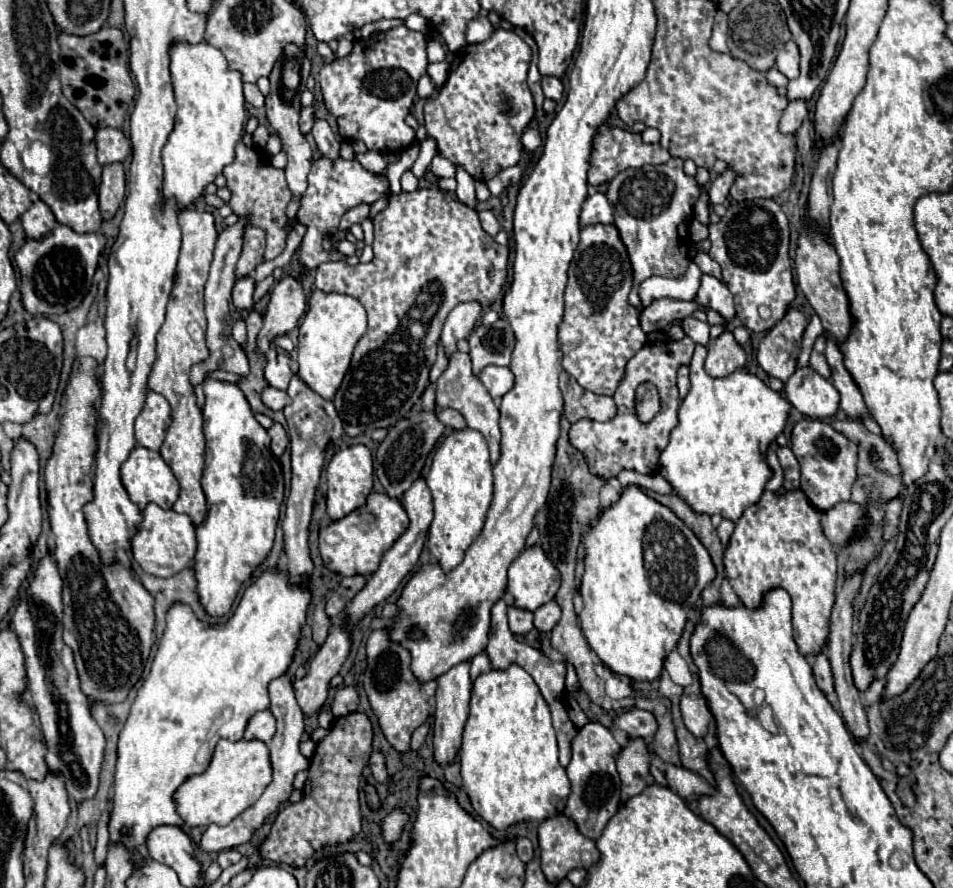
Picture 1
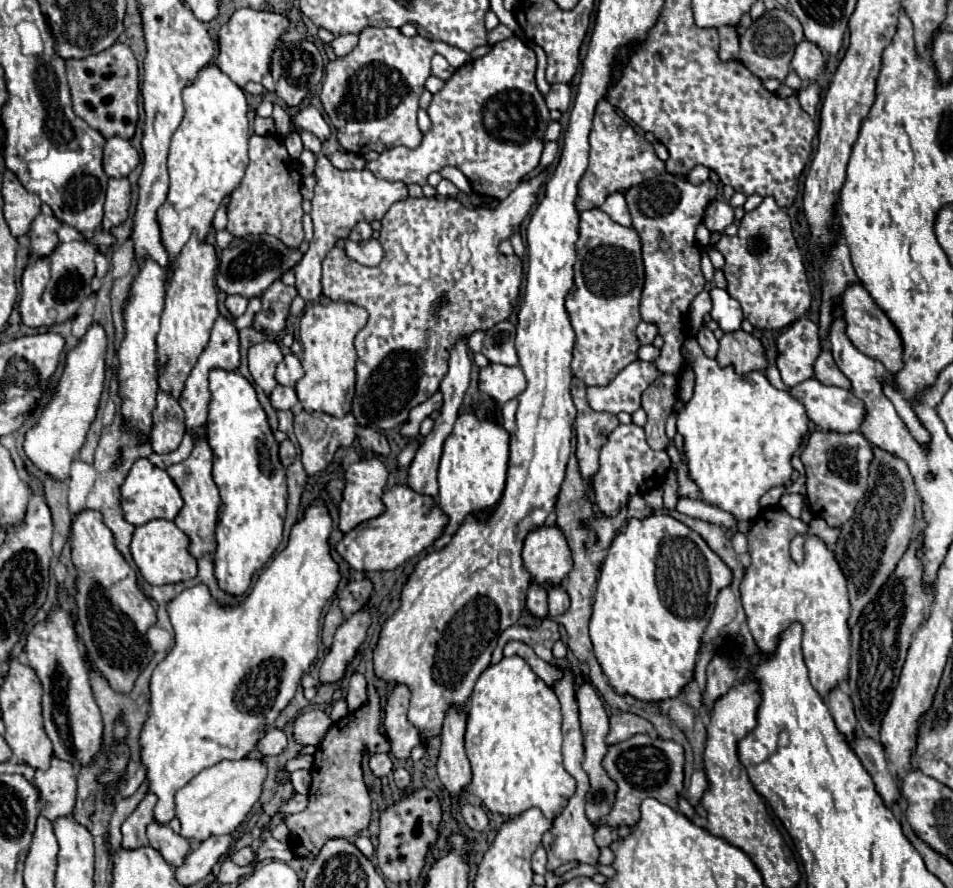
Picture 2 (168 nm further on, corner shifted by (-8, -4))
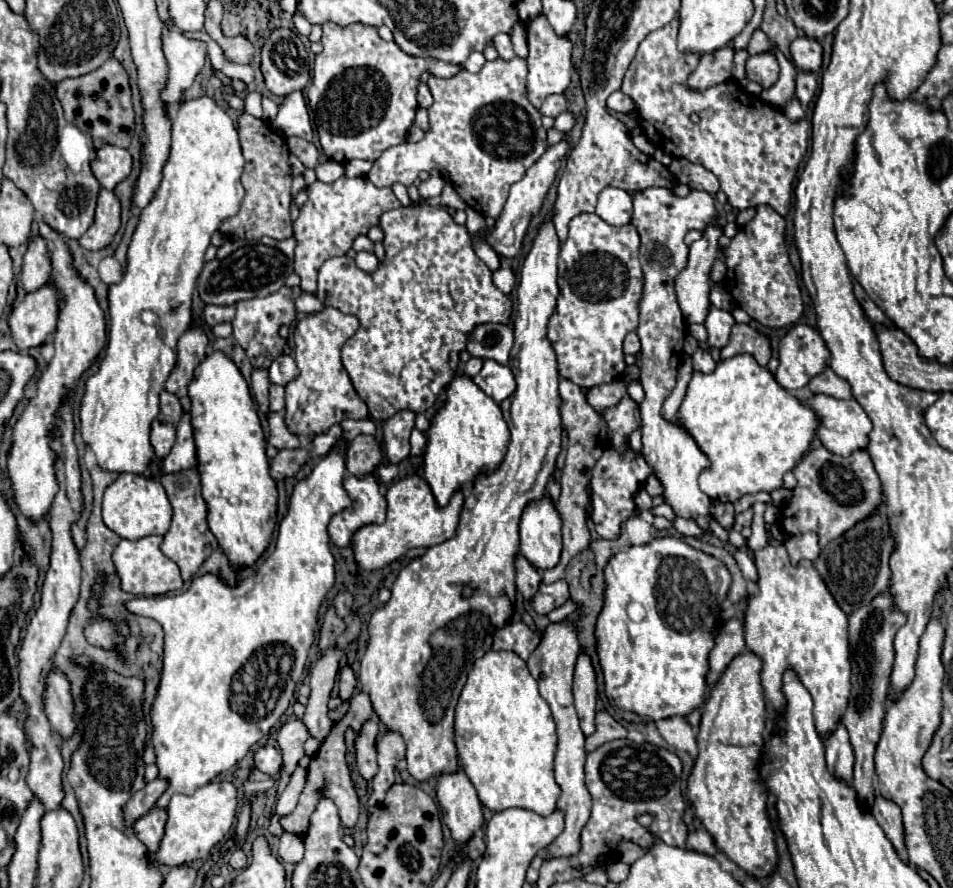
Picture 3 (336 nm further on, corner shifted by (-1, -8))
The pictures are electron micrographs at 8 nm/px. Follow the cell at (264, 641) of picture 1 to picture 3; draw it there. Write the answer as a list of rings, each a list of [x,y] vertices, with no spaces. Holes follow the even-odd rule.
[[[340,438],[334,448],[314,466],[314,470],[300,480],[294,486],[294,492],[290,496],[290,504],[288,504],[288,514],[284,516],[284,520],[280,522],[278,528],[278,540],[276,540],[276,548],[274,552],[258,566],[258,570],[248,576],[242,578],[238,584],[230,586],[226,584],[220,576],[216,574],[204,574],[192,580],[190,588],[184,594],[178,596],[156,596],[156,598],[132,598],[128,602],[124,602],[126,610],[130,614],[136,616],[148,616],[154,618],[156,622],[162,624],[164,634],[166,634],[166,644],[164,644],[164,668],[162,668],[162,676],[160,676],[160,686],[158,686],[158,696],[154,700],[152,706],[152,722],[154,722],[154,732],[152,732],[152,746],[156,750],[156,764],[160,768],[160,776],[168,778],[170,788],[158,798],[158,806],[166,808],[172,794],[194,794],[196,788],[208,784],[214,776],[218,776],[220,772],[230,770],[238,760],[242,760],[246,756],[246,752],[250,750],[250,746],[254,746],[264,734],[268,734],[268,730],[280,720],[280,716],[286,712],[286,708],[290,706],[290,700],[294,696],[296,684],[298,680],[302,680],[304,668],[306,668],[306,660],[308,660],[308,650],[314,642],[314,632],[316,632],[316,622],[318,622],[318,610],[322,600],[326,598],[328,590],[334,586],[334,556],[330,552],[330,538],[326,532],[326,526],[332,518],[332,514],[342,512],[344,508],[348,508],[352,502],[342,486],[344,482],[344,474],[346,474],[346,440]]]

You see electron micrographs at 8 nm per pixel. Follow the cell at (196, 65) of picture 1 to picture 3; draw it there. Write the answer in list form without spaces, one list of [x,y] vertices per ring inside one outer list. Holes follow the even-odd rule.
[[[210,96],[182,102],[172,118],[172,148],[164,166],[164,180],[156,198],[140,214],[140,222],[128,246],[126,272],[122,280],[112,284],[108,290],[108,348],[98,372],[86,380],[86,392],[80,404],[82,438],[96,454],[98,466],[106,472],[142,474],[154,460],[150,424],[158,416],[158,396],[176,364],[178,338],[192,322],[192,294],[196,278],[204,266],[204,254],[210,246],[210,238],[226,218],[238,214],[240,210],[244,198],[244,188],[240,184],[242,170],[244,156],[230,116]]]

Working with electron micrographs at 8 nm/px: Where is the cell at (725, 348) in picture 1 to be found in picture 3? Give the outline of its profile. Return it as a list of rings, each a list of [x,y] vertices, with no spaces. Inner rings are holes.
[[[734,324],[730,344],[720,350],[720,356],[722,360],[726,360],[742,352],[752,354],[760,366],[766,366],[772,354],[772,346],[770,346],[770,340],[762,332],[750,328],[748,324]]]

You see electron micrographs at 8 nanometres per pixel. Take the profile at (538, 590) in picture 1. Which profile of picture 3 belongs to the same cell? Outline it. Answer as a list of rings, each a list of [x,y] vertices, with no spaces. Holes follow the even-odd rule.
[[[550,496],[532,500],[520,518],[520,552],[538,570],[556,566],[562,550],[560,530],[562,518]]]

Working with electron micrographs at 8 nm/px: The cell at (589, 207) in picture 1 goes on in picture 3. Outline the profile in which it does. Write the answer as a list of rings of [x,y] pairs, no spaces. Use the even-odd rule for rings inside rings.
[[[608,186],[598,196],[596,214],[612,226],[628,224],[632,218],[632,196],[622,188]]]

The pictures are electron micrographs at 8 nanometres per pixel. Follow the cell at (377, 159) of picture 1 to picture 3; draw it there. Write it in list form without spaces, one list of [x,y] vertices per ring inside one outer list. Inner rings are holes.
[[[352,160],[352,162],[346,162],[344,168],[346,168],[346,174],[350,178],[352,176],[366,176],[368,170],[372,168],[372,162],[368,162],[368,160]]]

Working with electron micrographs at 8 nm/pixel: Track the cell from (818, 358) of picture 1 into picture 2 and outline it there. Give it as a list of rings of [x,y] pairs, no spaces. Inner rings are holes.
[[[825,348],[819,358],[815,360],[815,378],[821,382],[821,384],[829,384],[829,386],[839,386],[839,388],[845,388],[849,390],[851,388],[851,382],[845,378],[845,374],[837,368],[831,352]]]

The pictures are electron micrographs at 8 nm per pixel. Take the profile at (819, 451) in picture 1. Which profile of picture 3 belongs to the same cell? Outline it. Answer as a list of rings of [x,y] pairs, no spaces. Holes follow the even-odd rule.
[[[824,446],[814,448],[794,468],[794,476],[798,484],[792,490],[790,500],[780,508],[782,520],[778,522],[788,536],[816,532],[820,538],[820,548],[854,528],[858,522],[874,516],[882,508],[882,486],[866,450],[840,458],[828,452]]]

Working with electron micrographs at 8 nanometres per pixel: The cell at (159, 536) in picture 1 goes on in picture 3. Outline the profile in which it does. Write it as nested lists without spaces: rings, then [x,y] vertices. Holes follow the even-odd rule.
[[[144,536],[138,540],[122,540],[112,552],[116,574],[120,578],[120,590],[134,596],[162,596],[172,590],[182,588],[182,578],[178,566],[162,554],[162,536]]]

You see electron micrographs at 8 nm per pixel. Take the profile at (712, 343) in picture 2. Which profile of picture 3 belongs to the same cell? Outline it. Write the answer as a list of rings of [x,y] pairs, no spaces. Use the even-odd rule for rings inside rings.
[[[702,348],[696,350],[692,360],[694,360],[694,370],[702,372],[702,374],[710,374],[716,368],[716,362],[712,360],[712,356],[706,350],[702,350]]]

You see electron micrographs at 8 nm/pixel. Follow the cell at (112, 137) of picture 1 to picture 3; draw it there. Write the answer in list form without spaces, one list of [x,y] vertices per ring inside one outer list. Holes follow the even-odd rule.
[[[108,144],[96,152],[96,158],[92,160],[90,168],[102,188],[114,190],[114,186],[130,174],[132,156],[128,154],[128,150]]]

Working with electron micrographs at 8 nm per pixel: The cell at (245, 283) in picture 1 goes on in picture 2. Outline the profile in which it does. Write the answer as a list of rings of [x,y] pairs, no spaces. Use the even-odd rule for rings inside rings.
[[[231,294],[231,296],[227,296],[227,300],[225,300],[225,306],[227,306],[227,310],[229,310],[229,314],[231,314],[233,318],[241,316],[241,314],[245,312],[247,304],[249,304],[249,300],[247,300],[245,296],[239,296],[239,294]]]

